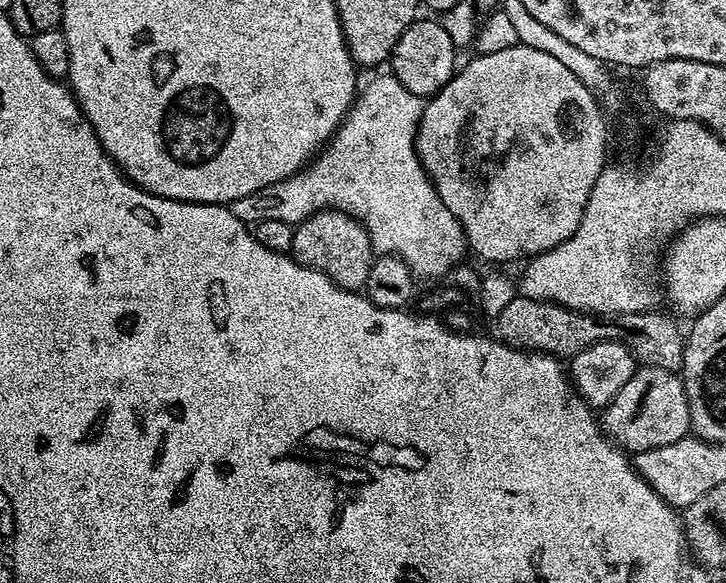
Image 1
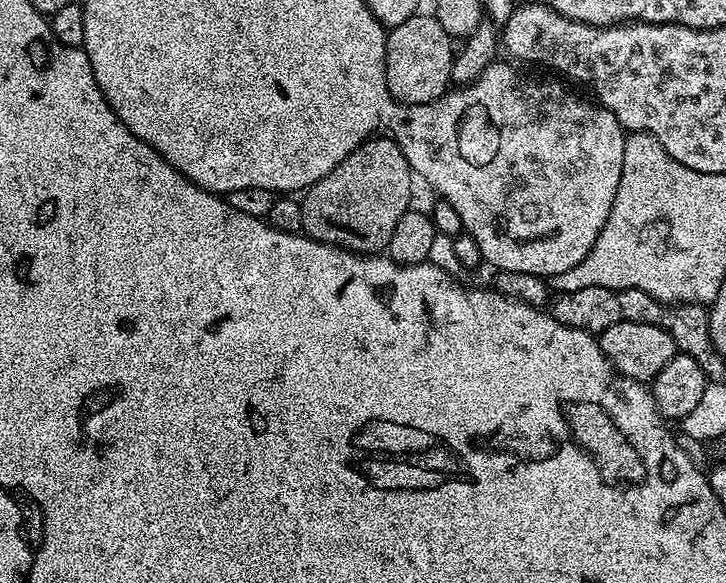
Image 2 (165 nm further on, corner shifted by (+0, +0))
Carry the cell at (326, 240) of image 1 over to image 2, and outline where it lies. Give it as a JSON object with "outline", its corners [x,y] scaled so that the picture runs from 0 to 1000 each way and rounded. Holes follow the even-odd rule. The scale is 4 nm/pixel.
{"outline":[[[519,232],[508,237],[490,252],[488,259],[449,305],[428,319],[417,331],[419,345],[413,350],[413,384],[417,403],[430,412],[442,412],[446,419],[457,419],[463,425],[475,425],[478,432],[492,436],[523,436],[537,415],[537,401],[543,401],[543,386],[554,376],[567,355],[567,295],[569,283],[562,280],[555,254],[544,238]]]}

